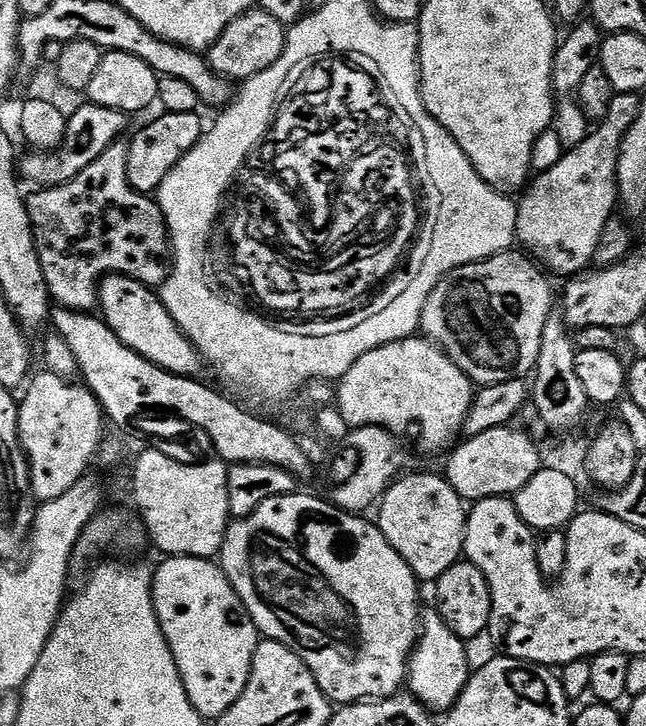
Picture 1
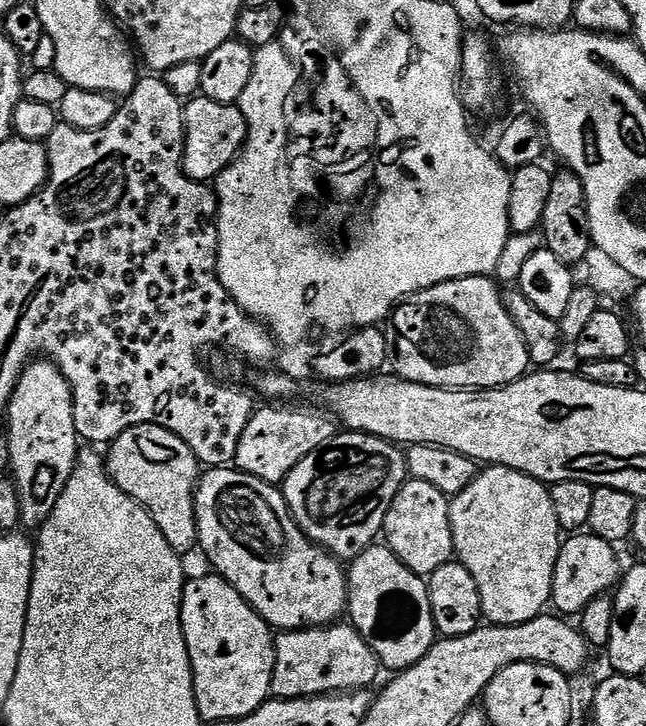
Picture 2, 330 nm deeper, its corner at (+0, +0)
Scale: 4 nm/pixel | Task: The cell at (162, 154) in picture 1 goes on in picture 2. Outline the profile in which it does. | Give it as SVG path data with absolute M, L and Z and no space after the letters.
M202 95L184 104L184 173L191 180L215 181L239 157L248 141L248 123L239 103L223 104Z

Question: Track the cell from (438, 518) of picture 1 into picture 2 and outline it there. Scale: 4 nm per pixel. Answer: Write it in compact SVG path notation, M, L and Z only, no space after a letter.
M405 480L388 507L382 540L414 574L431 576L438 566L449 563L454 556L449 497L444 496L438 486L430 486L430 482Z

